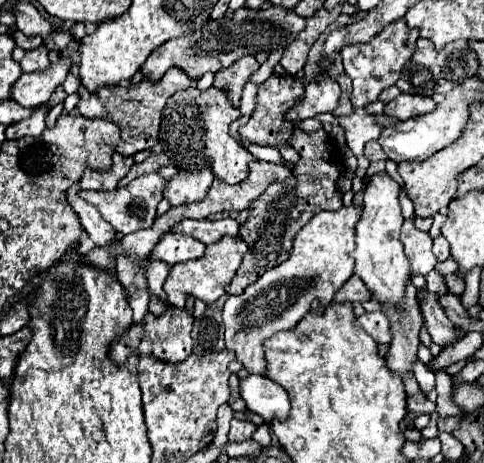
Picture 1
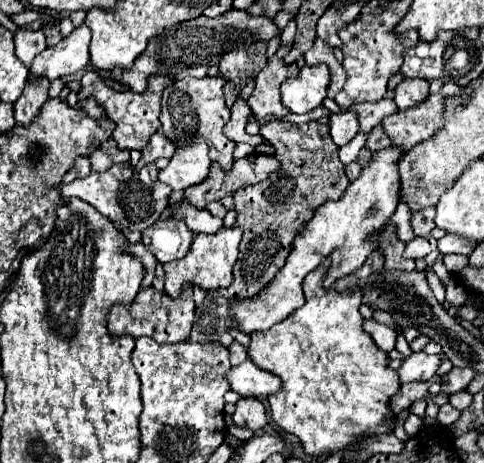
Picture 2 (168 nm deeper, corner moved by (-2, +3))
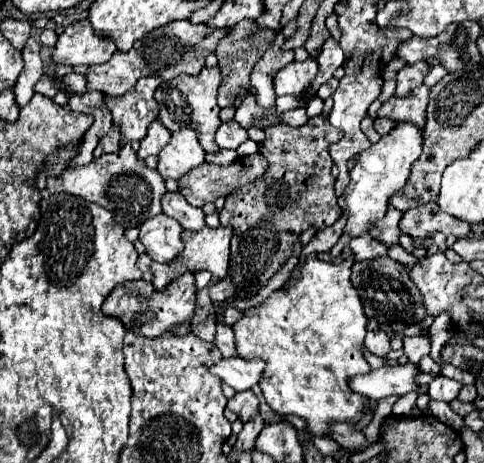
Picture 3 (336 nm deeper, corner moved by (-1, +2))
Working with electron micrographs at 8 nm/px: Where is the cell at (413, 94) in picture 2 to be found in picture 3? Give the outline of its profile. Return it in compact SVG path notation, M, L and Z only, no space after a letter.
M419 61L415 65L405 65L399 73L397 73L397 93L399 97L405 97L411 89L423 85L425 75L429 73L429 65L425 61Z

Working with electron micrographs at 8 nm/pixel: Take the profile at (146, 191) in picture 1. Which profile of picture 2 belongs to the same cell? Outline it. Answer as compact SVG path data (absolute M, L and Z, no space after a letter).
M146 164L140 172L134 172L132 168L118 168L118 166L112 166L102 174L90 172L82 180L74 180L72 184L60 184L60 192L64 198L80 198L92 204L102 216L106 216L118 228L142 232L144 228L152 226L158 220L160 212L168 206L166 198L172 192L172 188L168 188L158 180L156 164Z

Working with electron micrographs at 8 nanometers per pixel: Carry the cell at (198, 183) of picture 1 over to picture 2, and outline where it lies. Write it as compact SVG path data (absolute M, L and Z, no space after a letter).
M194 140L192 146L176 150L170 164L160 170L158 178L172 190L186 190L206 180L210 164L212 160L208 158L208 146L204 144L204 140Z

